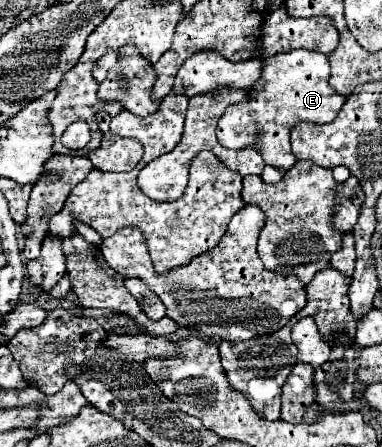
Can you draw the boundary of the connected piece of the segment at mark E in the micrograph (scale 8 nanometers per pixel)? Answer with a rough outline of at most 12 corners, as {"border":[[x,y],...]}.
{"border":[[325,54],[263,60],[247,102],[217,126],[225,148],[255,148],[287,172],[297,122],[333,122],[347,98]]}

